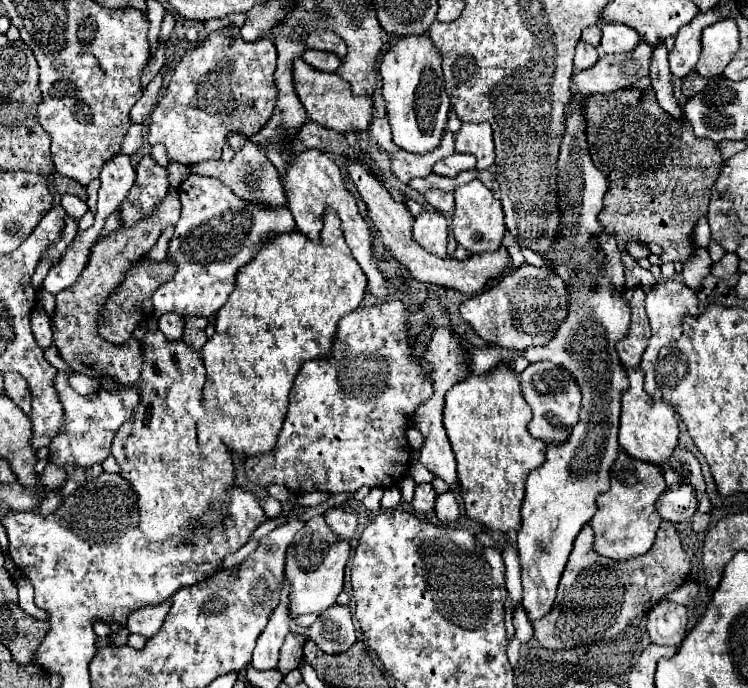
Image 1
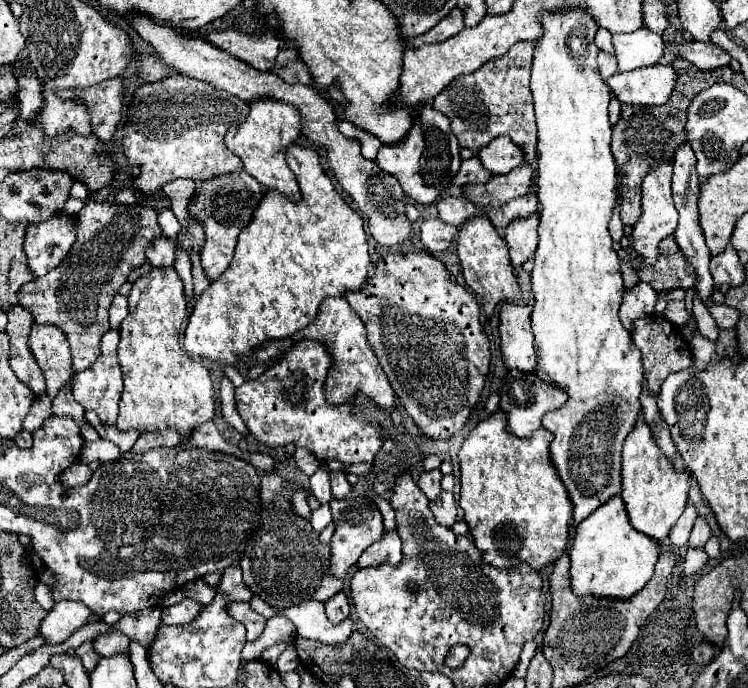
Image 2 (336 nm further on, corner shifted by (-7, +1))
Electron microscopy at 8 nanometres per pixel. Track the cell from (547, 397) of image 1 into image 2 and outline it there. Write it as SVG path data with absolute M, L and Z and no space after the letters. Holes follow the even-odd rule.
M511 369L507 377L503 379L503 385L499 389L501 397L501 409L507 411L507 421L509 421L509 431L519 435L519 437L531 437L537 429L541 429L541 419L545 413L555 411L567 403L567 393L559 391L557 387L549 387L543 379L539 379L535 373L525 373Z

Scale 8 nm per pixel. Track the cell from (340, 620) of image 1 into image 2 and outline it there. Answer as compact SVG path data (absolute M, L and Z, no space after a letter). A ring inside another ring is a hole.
M339 593L335 597L331 597L327 603L325 603L325 611L327 611L327 619L333 623L333 625L339 625L343 621L347 621L349 617L349 601L345 597L345 593Z

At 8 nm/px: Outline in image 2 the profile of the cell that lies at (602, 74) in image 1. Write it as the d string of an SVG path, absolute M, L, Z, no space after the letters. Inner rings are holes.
M699 41L665 43L665 51L663 51L659 63L669 65L675 59L685 59L703 71L725 67L731 61L731 57L721 47L711 45L711 43L699 43Z

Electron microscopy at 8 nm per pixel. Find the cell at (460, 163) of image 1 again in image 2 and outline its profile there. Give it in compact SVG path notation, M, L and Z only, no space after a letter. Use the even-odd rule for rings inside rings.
M477 157L465 159L461 163L459 173L455 179L451 179L451 185L471 185L471 183L487 183L491 179L491 173L481 165Z

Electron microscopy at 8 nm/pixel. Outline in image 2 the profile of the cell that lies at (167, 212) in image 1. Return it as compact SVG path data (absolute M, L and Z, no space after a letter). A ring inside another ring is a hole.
M51 325L33 327L29 347L45 375L47 395L55 397L59 389L65 387L65 383L73 377L71 349L67 347L67 337Z

